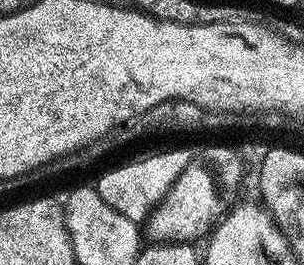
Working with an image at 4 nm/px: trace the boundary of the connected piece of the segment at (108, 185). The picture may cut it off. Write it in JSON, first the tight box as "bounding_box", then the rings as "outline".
{"bounding_box":[93,149,192,223],"outline":[[[167,149],[164,153],[155,153],[152,157],[143,157],[140,161],[131,161],[128,165],[119,165],[116,169],[107,169],[99,177],[99,182],[94,182],[93,188],[113,207],[113,211],[121,211],[125,219],[141,223],[146,220],[147,214],[173,187],[173,183],[185,171],[191,162],[192,150]]]}

